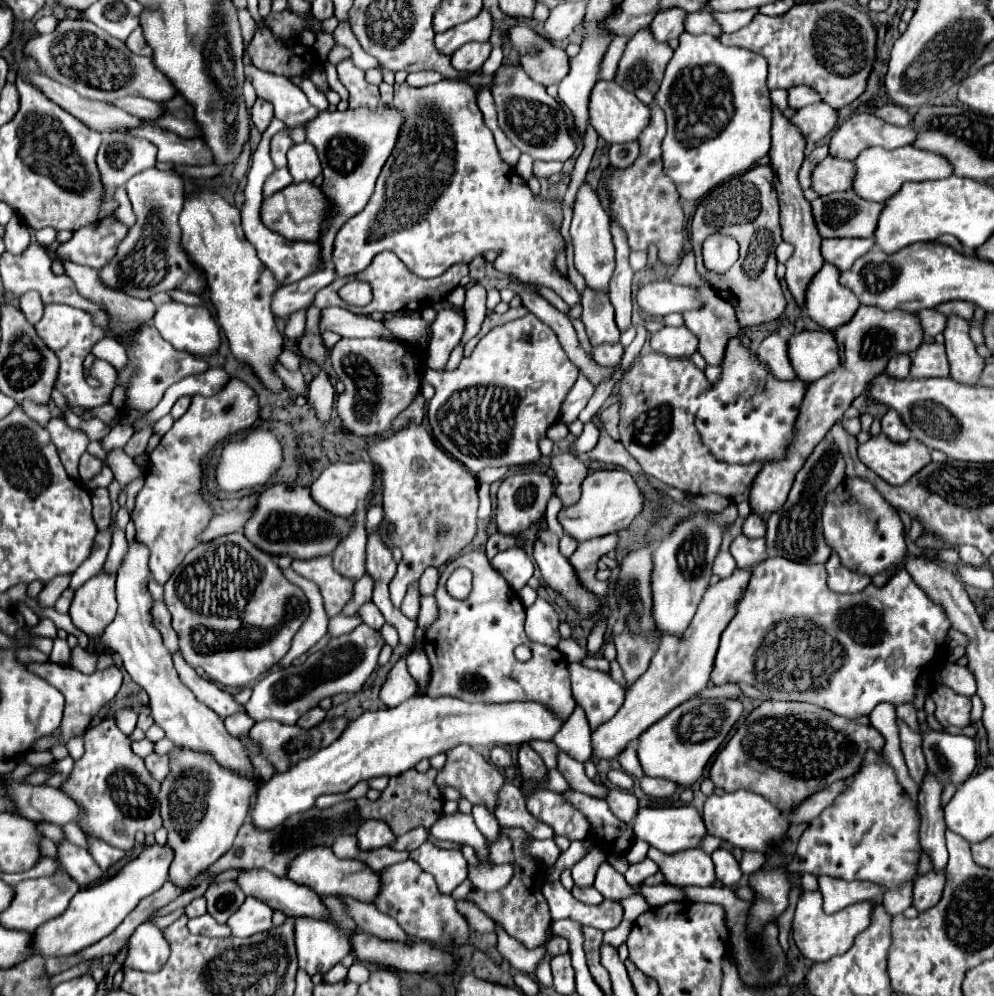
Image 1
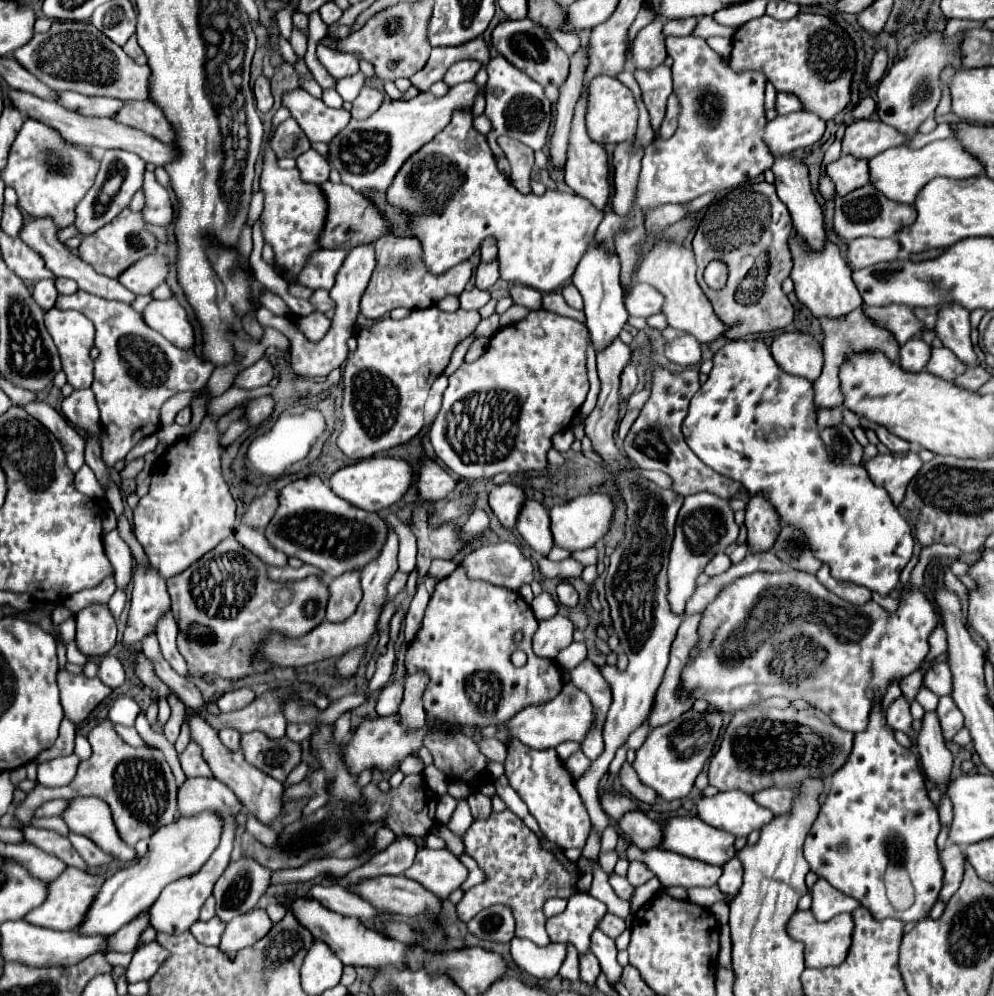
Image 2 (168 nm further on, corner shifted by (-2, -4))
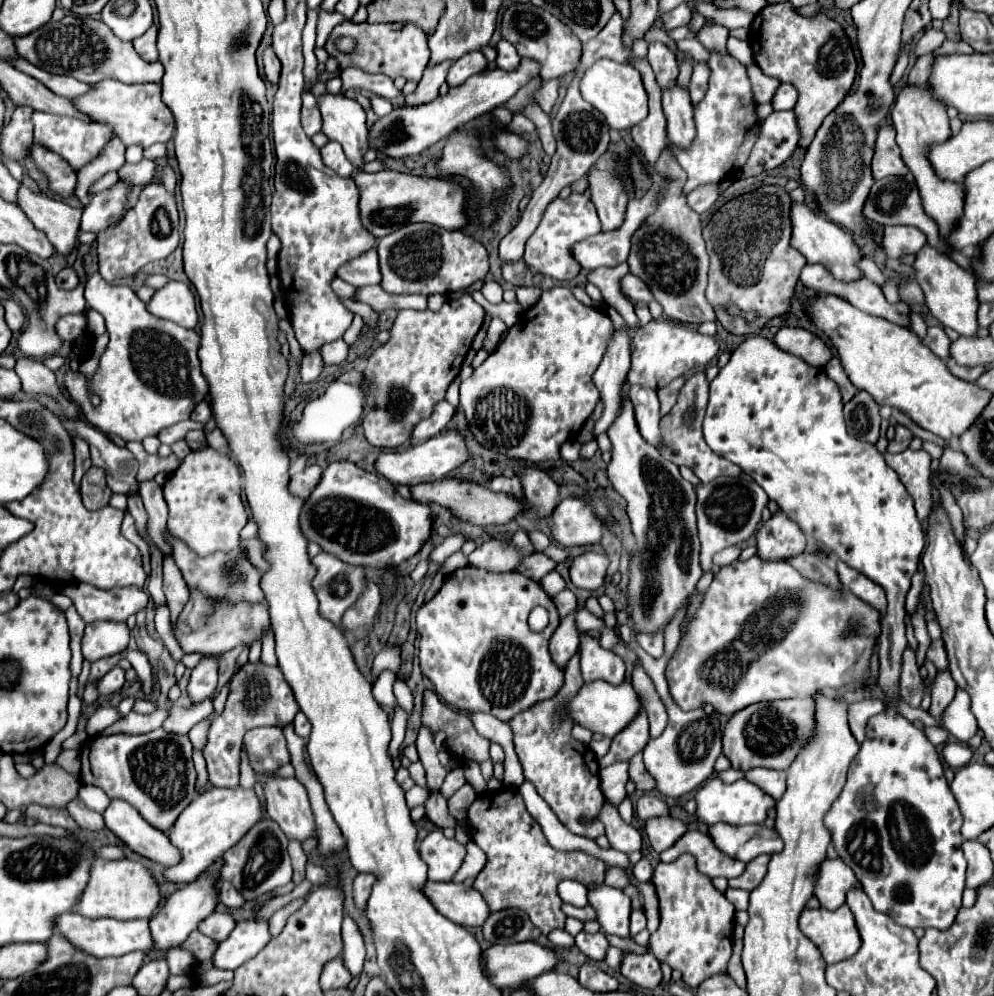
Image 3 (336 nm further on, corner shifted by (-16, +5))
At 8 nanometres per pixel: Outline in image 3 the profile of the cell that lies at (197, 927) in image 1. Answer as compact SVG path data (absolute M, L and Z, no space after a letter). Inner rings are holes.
M212 913L204 921L200 921L198 931L220 943L220 941L228 939L228 935L232 933L234 925L236 923L234 923L234 919L232 919L230 913Z

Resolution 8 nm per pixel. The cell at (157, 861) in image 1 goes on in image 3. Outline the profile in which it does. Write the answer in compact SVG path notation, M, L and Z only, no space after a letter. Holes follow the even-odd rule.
M212 787L204 795L194 797L194 801L180 813L178 821L170 831L170 841L182 853L182 861L176 867L164 871L170 883L190 883L194 881L208 865L212 865L224 851L234 847L248 829L262 819L262 803L254 789L228 789L228 787Z

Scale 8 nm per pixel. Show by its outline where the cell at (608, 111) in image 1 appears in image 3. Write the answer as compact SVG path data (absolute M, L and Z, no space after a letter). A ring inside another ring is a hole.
M608 59L596 61L596 65L590 65L584 71L584 77L580 79L580 93L606 117L608 125L618 131L634 127L648 113L648 97L642 85L642 77L630 63L616 63Z

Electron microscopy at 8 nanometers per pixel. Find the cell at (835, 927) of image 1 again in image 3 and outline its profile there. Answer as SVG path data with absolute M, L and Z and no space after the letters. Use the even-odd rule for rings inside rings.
M848 905L836 911L822 907L804 909L800 915L800 931L822 949L822 957L828 965L848 959L860 949L860 935Z

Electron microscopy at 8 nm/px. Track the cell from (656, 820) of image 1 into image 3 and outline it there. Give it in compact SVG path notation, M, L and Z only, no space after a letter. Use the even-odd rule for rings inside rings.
M716 823L708 831L718 849L724 849L726 855L736 857L744 863L762 853L772 855L782 849L782 841L780 835L776 835L776 829L768 829L764 825L734 827L726 823Z

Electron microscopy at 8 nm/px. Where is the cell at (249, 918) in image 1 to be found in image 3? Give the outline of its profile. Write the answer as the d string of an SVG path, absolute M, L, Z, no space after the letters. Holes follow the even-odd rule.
M254 917L244 919L236 923L230 937L216 947L216 953L212 955L212 965L216 969L234 971L244 961L252 959L270 939L272 937L268 933L266 921L256 921Z

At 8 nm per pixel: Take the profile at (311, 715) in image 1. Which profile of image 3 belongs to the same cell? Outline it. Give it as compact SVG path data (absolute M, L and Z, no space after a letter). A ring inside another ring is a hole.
M298 711L298 715L294 717L294 731L296 731L304 741L306 741L308 735L310 735L310 723L308 723L306 715L300 713L300 711Z

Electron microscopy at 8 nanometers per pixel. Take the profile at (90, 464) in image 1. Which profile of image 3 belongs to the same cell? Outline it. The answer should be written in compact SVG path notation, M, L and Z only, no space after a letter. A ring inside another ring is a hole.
M90 467L86 471L86 475L82 477L80 493L82 493L82 501L84 501L86 509L96 511L96 509L106 507L108 501L110 501L110 497L112 497L112 491L106 485L106 473L104 473L104 469Z

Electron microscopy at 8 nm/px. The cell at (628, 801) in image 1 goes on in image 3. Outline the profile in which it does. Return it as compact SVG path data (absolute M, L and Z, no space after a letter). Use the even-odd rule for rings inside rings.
M656 817L646 821L646 835L656 853L672 847L686 833L686 825L674 817Z

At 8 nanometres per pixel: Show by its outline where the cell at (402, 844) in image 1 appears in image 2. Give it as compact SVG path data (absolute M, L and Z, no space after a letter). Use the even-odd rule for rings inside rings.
M396 838L386 850L374 854L370 862L364 866L348 872L342 880L342 886L352 886L362 878L374 878L380 874L390 874L390 876L400 876L406 872L416 856L416 842L414 838Z

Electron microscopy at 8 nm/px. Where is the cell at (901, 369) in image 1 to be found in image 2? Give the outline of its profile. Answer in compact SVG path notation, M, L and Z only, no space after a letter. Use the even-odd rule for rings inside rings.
M910 338L900 348L900 368L906 372L922 372L930 360L930 346L922 338Z

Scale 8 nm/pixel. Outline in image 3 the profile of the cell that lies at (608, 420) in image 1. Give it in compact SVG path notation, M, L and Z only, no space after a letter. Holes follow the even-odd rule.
M678 377L678 379L676 379L676 381L672 381L668 387L658 389L658 399L660 399L660 405L662 405L660 413L664 413L664 415L668 415L668 413L670 413L670 409L672 409L672 407L674 407L674 403L676 403L678 389L684 385L684 381L686 381L686 377Z

